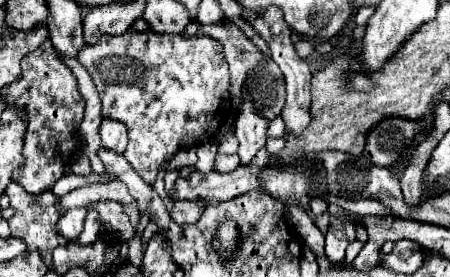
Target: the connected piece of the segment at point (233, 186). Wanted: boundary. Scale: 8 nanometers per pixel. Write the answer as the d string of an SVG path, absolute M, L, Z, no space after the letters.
M260 149L250 161L250 165L240 165L232 173L216 173L210 171L204 175L202 183L198 187L188 187L186 177L180 177L174 185L174 191L170 191L170 199L182 201L202 201L204 205L218 205L222 201L234 199L242 193L248 193L252 189L258 189L258 173L262 167L266 167L270 161L272 165L272 155L266 149Z

